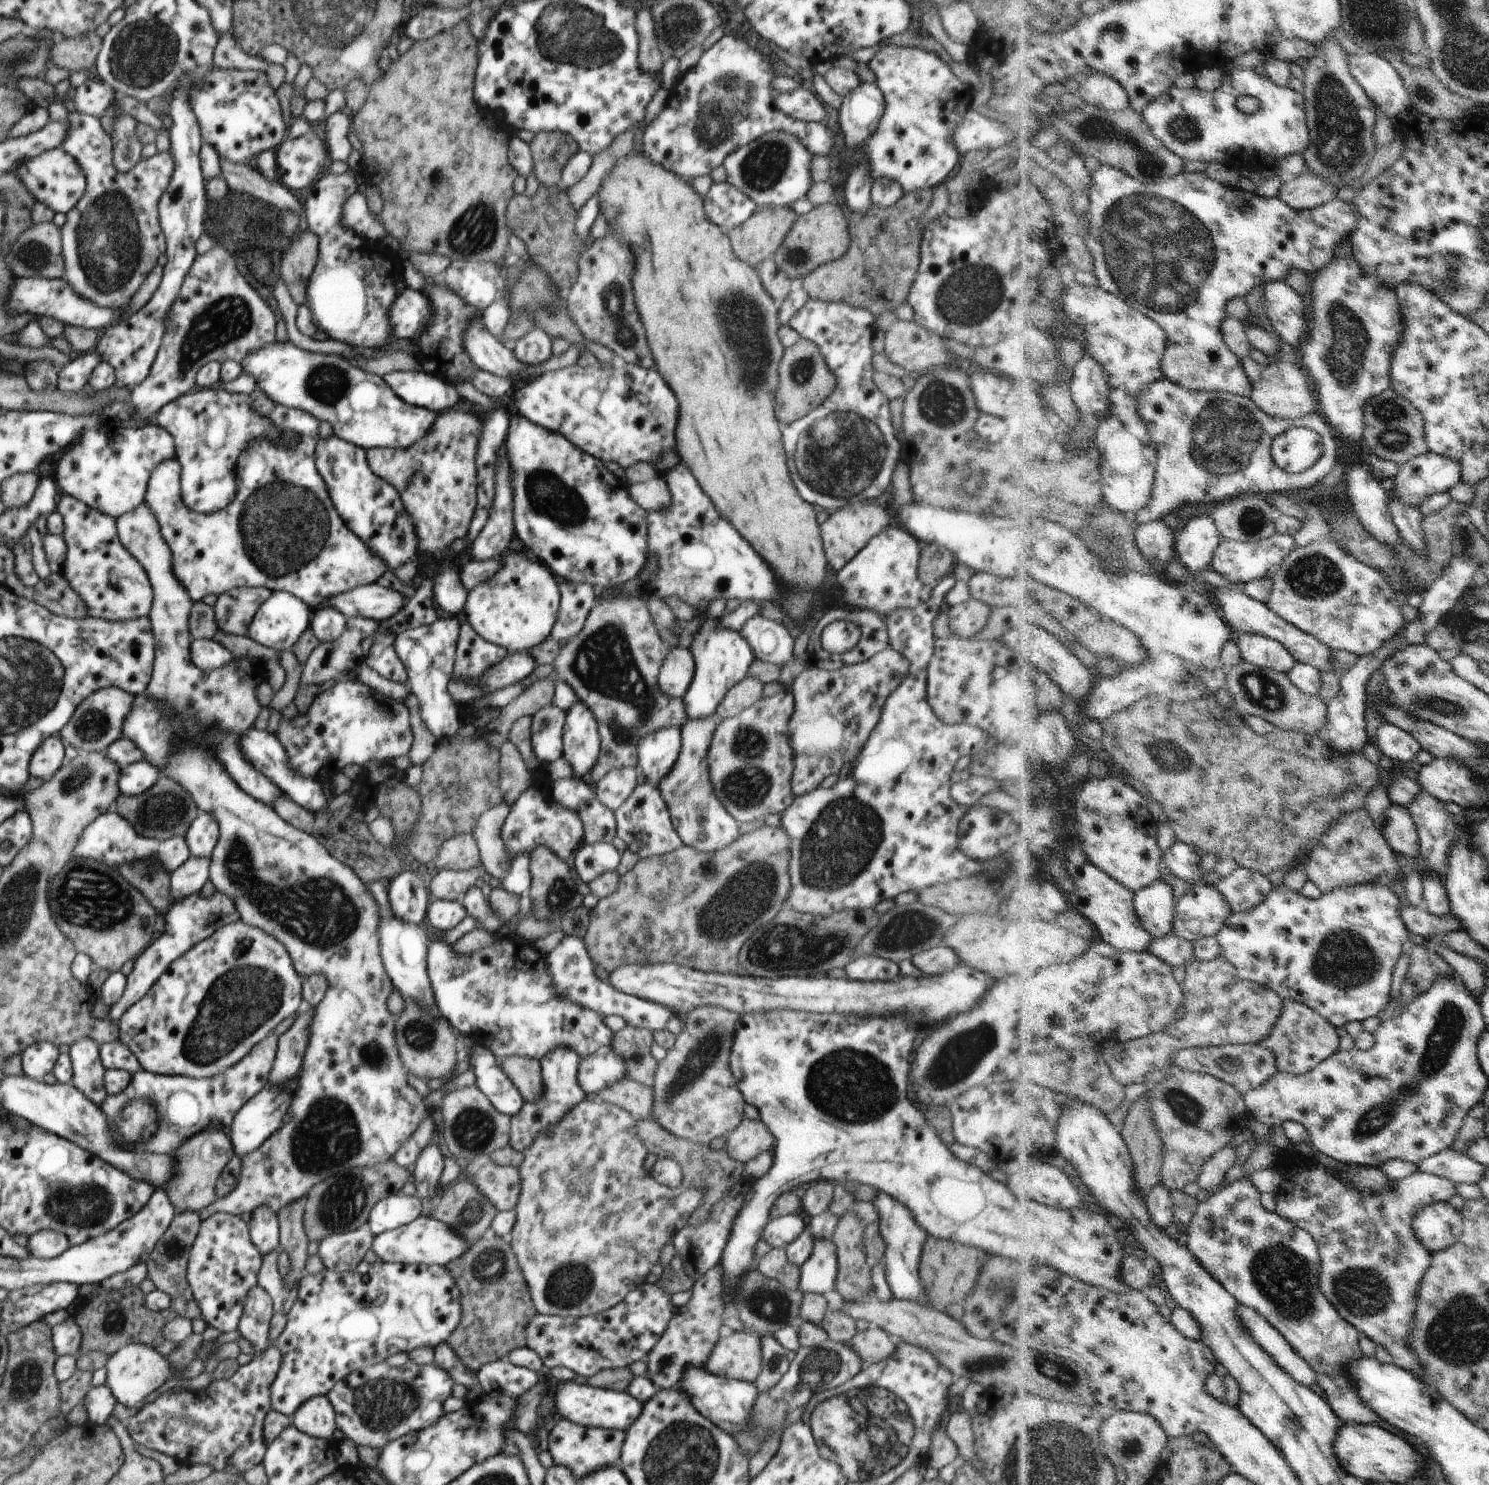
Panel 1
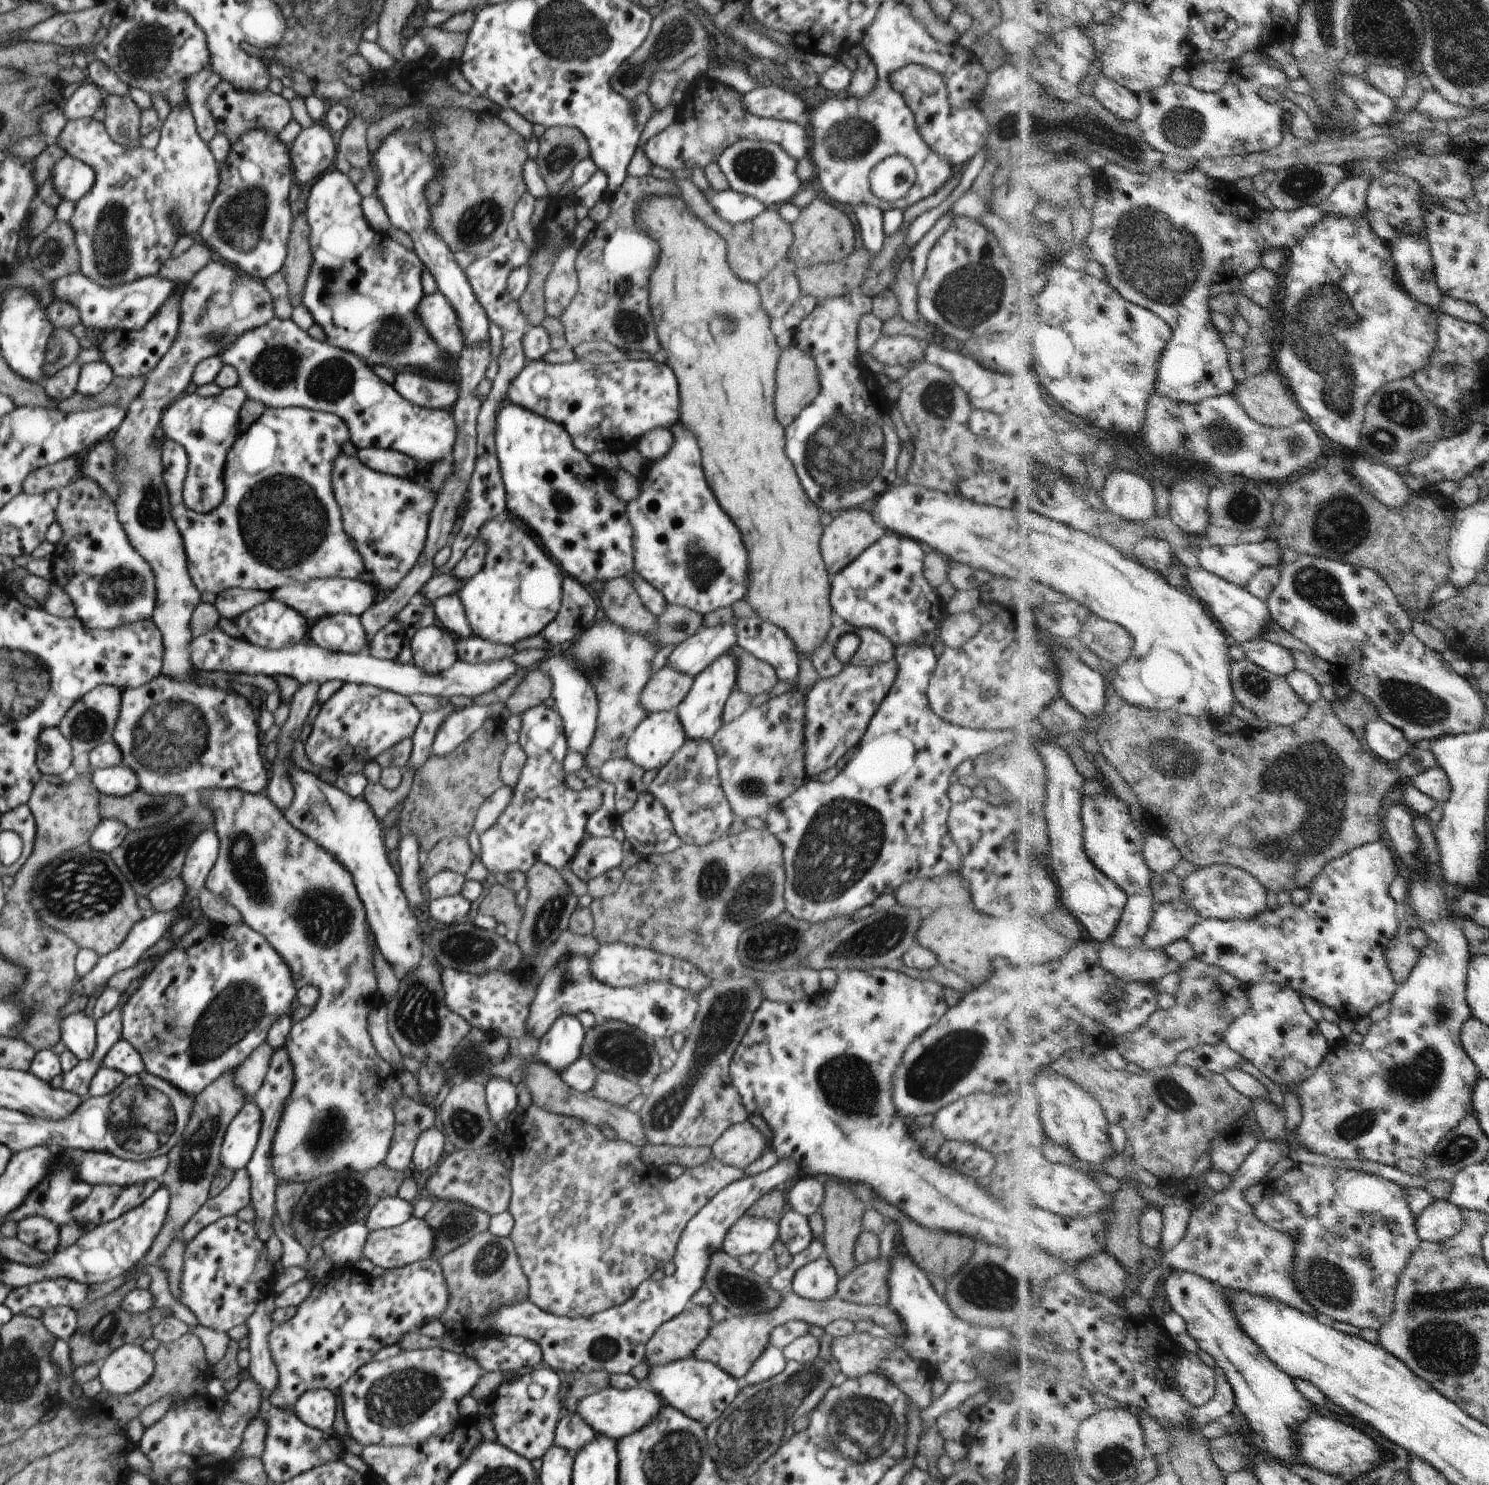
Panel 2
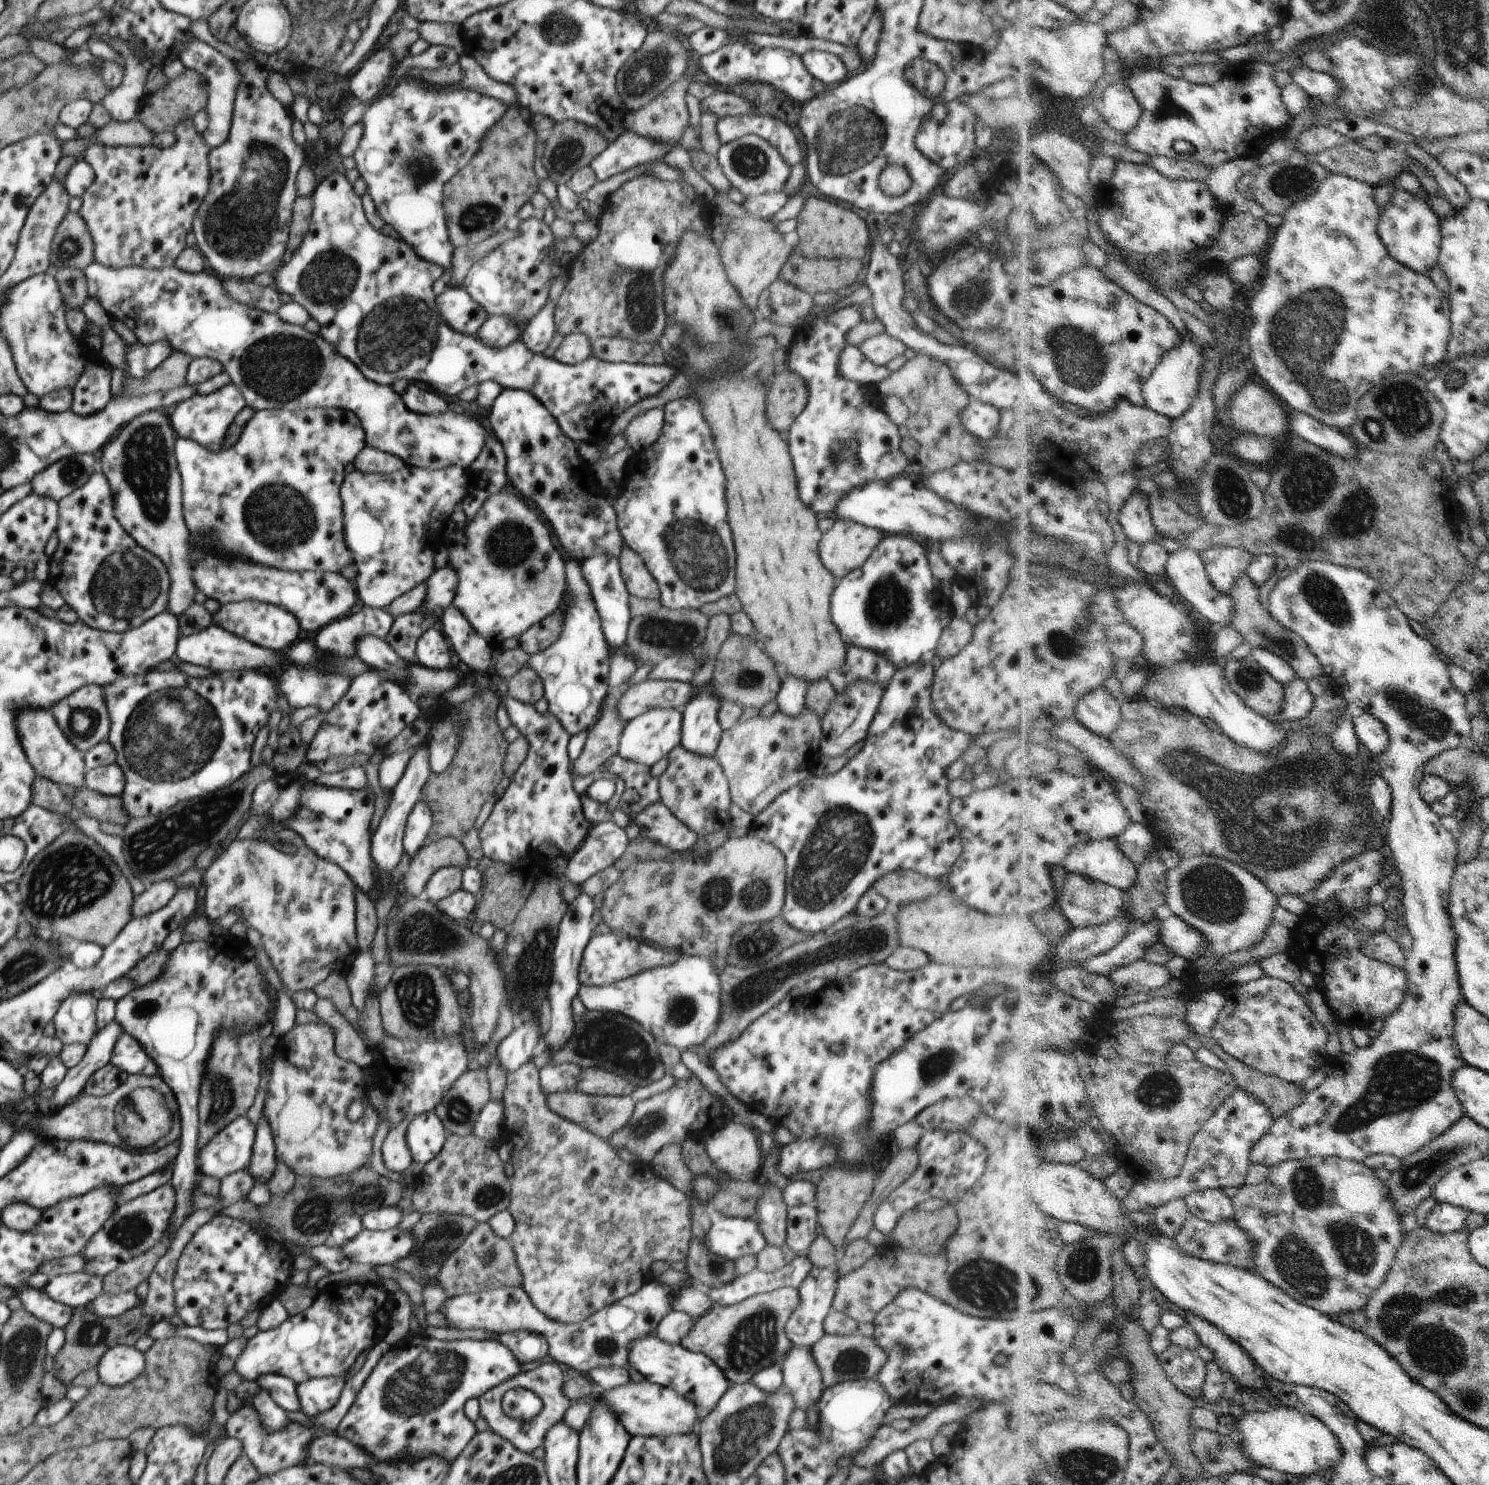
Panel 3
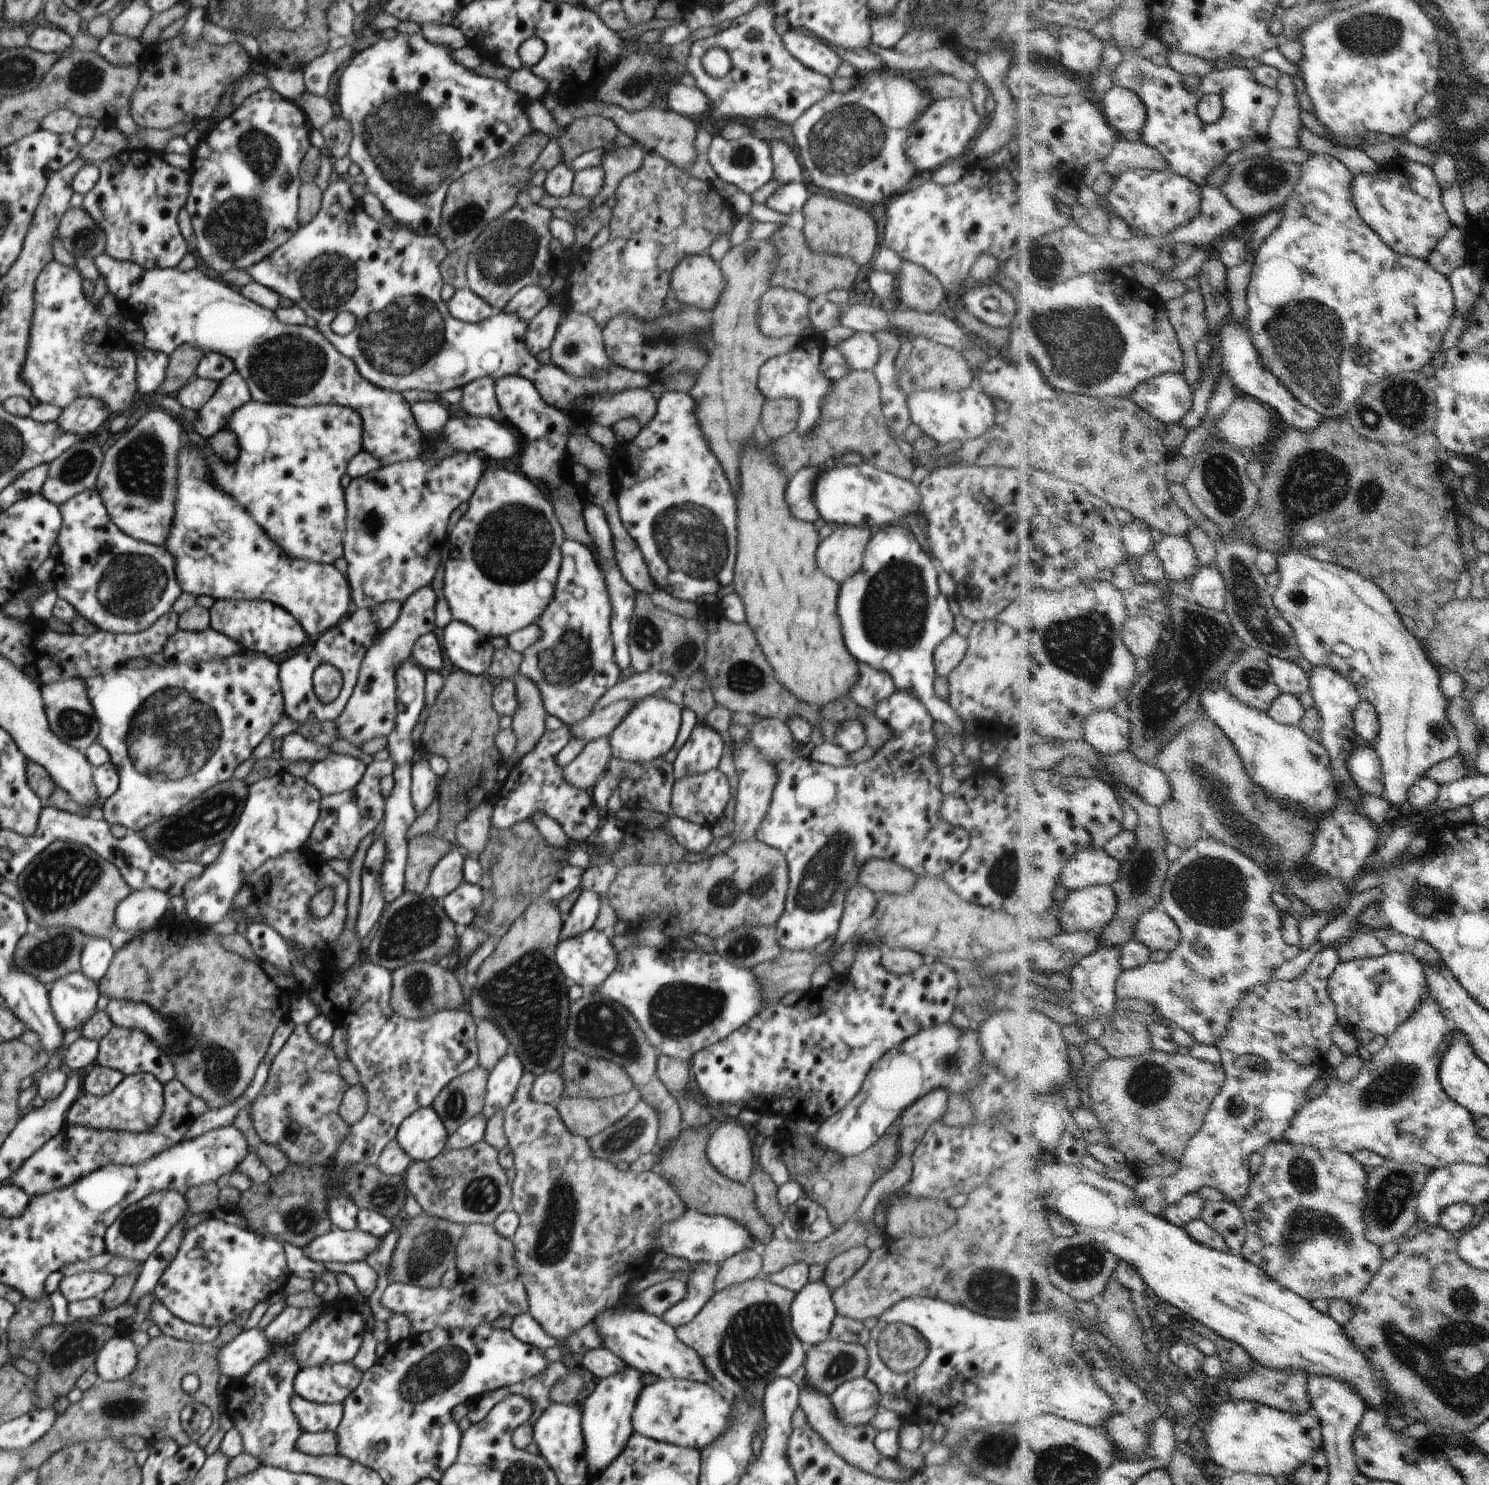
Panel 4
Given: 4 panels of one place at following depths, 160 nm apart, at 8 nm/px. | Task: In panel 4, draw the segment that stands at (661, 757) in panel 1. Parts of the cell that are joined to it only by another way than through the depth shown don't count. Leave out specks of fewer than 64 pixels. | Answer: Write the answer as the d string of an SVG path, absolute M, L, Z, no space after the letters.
M656 694L638 700L620 724L609 735L612 754L617 759L635 763L649 763L664 757L678 736L680 730L682 707Z

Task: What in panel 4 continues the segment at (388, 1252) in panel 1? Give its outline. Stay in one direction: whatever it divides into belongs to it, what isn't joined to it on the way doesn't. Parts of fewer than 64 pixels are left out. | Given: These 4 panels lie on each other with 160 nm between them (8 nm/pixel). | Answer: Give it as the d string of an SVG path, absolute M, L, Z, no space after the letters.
M332 1227L328 1234L315 1238L309 1244L309 1258L322 1263L365 1261L370 1252L378 1250L380 1239L358 1228L343 1231Z

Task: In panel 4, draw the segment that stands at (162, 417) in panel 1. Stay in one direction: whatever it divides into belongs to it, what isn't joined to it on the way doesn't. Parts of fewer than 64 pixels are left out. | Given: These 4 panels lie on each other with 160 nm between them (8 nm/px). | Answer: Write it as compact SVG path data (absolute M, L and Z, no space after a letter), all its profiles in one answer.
M238 371L230 373L219 382L212 398L197 411L197 419L193 423L194 435L208 440L229 424L229 418L241 406L251 401L251 394Z

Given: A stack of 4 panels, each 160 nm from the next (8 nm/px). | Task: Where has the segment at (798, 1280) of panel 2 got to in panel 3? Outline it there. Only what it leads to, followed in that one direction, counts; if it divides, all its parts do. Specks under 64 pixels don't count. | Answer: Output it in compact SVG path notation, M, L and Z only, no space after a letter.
M812 1267L806 1278L797 1288L799 1292L799 1305L788 1322L784 1332L790 1339L792 1345L810 1349L825 1335L823 1322L833 1308L833 1298L837 1289L837 1280L839 1278L838 1270L829 1268Z

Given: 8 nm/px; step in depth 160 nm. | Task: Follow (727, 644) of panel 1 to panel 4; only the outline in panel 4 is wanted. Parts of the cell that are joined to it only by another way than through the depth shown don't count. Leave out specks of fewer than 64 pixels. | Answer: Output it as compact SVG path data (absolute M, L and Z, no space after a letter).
M697 720L688 740L673 763L676 779L716 769L724 752L724 734Z

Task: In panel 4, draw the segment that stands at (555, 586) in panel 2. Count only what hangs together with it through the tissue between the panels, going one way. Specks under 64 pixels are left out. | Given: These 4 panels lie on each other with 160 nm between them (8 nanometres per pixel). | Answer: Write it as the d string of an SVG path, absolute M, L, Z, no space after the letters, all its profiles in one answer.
M494 466L490 468L490 470L486 470L478 481L475 491L468 501L468 510L466 510L462 518L456 522L456 525L448 535L453 552L450 553L451 556L445 563L443 593L448 601L451 616L454 620L469 624L476 632L479 632L485 638L490 636L507 637L513 632L519 631L520 629L526 628L529 624L537 622L541 614L546 610L546 607L550 604L552 596L554 596L561 565L561 544L565 539L564 531L562 530L562 525L558 522L554 504L552 500L548 498L547 493L540 488L538 484L524 476L520 476L520 474L516 474L516 472L508 472L508 470L504 469L499 470Z

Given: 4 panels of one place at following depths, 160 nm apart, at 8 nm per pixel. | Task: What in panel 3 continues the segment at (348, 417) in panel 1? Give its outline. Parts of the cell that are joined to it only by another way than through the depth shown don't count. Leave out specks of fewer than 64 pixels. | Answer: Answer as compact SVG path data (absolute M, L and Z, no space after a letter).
M96 262L83 271L87 280L87 296L95 298L112 319L125 319L141 343L165 340L175 351L189 357L206 357L221 364L226 374L242 392L246 406L255 411L281 409L295 412L304 409L334 407L355 414L365 432L365 444L401 458L406 464L440 470L451 466L469 467L485 443L486 429L478 420L450 407L443 413L416 413L407 408L403 397L390 385L366 378L360 369L320 334L310 333L300 325L284 322L277 313L265 313L234 302L222 286L220 278L209 270L187 273L174 267L115 269Z

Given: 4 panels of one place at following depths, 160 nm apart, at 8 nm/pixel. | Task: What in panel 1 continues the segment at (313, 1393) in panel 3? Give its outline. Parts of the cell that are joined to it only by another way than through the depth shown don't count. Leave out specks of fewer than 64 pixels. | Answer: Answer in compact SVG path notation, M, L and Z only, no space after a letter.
M325 1396L308 1399L292 1415L293 1425L308 1436L330 1442L336 1430L335 1412Z

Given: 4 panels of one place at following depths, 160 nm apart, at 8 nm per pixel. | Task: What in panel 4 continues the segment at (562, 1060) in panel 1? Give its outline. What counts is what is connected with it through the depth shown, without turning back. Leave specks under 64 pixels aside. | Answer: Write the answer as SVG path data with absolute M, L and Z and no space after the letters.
M583 890L572 905L571 912L563 918L559 942L592 929L603 898L597 892Z

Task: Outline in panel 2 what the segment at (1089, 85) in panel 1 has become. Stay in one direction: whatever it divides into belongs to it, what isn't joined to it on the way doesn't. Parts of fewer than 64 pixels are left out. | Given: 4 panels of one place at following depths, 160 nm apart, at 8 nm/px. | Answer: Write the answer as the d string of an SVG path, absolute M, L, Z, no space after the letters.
M1102 72L1095 77L1094 87L1094 95L1118 116L1131 121L1141 116L1143 106L1140 95L1126 85Z

